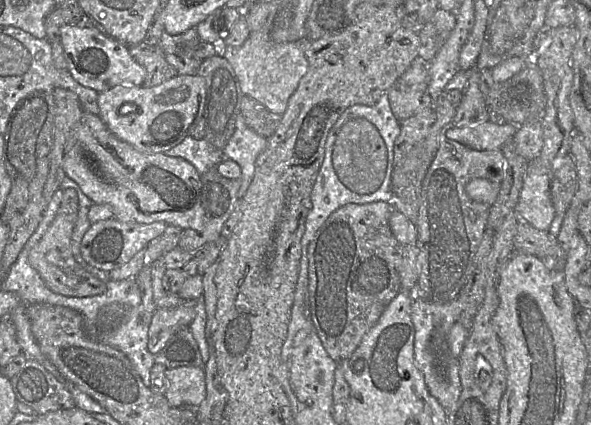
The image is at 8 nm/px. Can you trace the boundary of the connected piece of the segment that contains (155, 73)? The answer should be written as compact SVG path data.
M142 41L138 45L129 46L129 49L133 59L145 69L146 78L143 86L157 86L177 75L167 63L158 44L156 47L146 47Z

